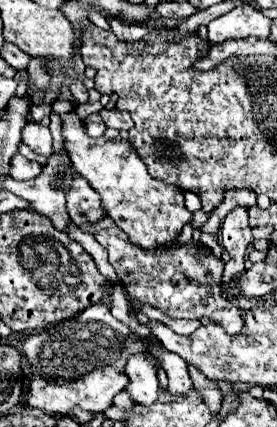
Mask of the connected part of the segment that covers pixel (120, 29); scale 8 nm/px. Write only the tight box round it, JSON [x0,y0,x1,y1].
[107,16,149,42]

